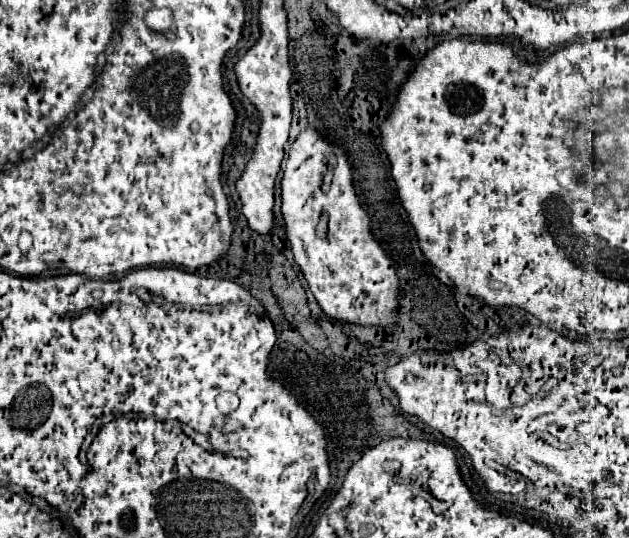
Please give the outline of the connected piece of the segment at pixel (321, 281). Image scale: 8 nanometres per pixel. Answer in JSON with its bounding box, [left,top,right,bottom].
[281,128,399,324]

